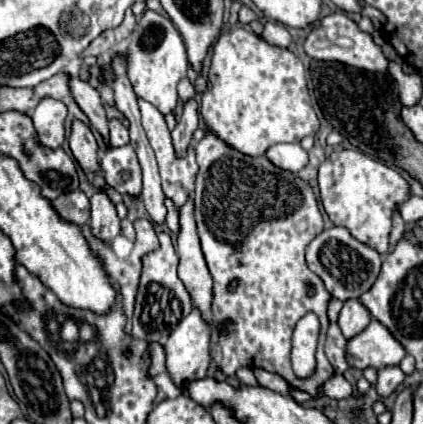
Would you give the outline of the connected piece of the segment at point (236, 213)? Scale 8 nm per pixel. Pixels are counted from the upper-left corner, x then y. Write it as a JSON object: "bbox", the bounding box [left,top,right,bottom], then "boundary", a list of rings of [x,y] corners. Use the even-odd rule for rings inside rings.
{"bbox":[193,126,333,398],"boundary":[[[207,126],[203,128],[205,128],[205,138],[195,144],[199,174],[197,174],[193,202],[195,202],[195,220],[197,220],[197,232],[201,238],[201,248],[203,248],[209,272],[213,276],[213,320],[215,320],[215,326],[225,322],[225,328],[223,332],[217,334],[215,348],[213,348],[215,366],[225,376],[233,376],[243,366],[263,368],[263,370],[283,376],[293,388],[305,390],[315,398],[323,382],[333,376],[333,366],[323,354],[325,332],[329,326],[327,304],[331,300],[331,294],[327,292],[327,288],[323,288],[323,280],[319,280],[319,276],[315,276],[315,272],[311,272],[305,264],[305,248],[323,230],[323,218],[321,218],[313,188],[309,186],[309,182],[305,182],[297,174],[291,174],[287,170],[273,166],[265,156],[253,158],[253,156],[241,154],[239,150],[219,140],[219,136],[211,132],[211,128]],[[233,278],[239,280],[239,286],[235,288],[235,292],[229,292],[227,286]],[[309,284],[315,288],[313,296],[307,296]],[[307,312],[315,312],[321,320],[317,368],[313,376],[297,378],[289,360],[291,332],[297,320],[305,316]]]}

